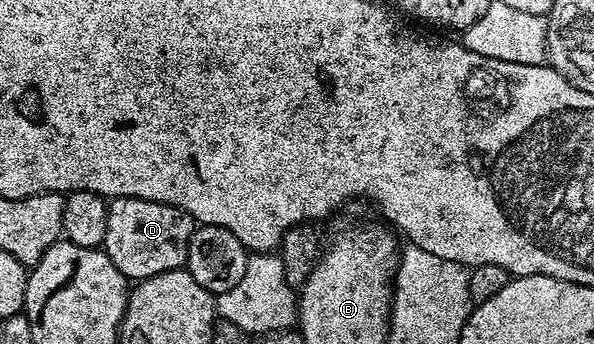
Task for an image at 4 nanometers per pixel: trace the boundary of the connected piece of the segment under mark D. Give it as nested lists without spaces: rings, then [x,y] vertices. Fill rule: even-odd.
[[[112,198],[108,202],[108,228],[104,232],[101,249],[105,250],[108,260],[112,260],[116,268],[120,268],[127,280],[151,278],[169,270],[181,270],[185,267],[188,244],[195,229],[194,217],[175,206],[143,198]]]

